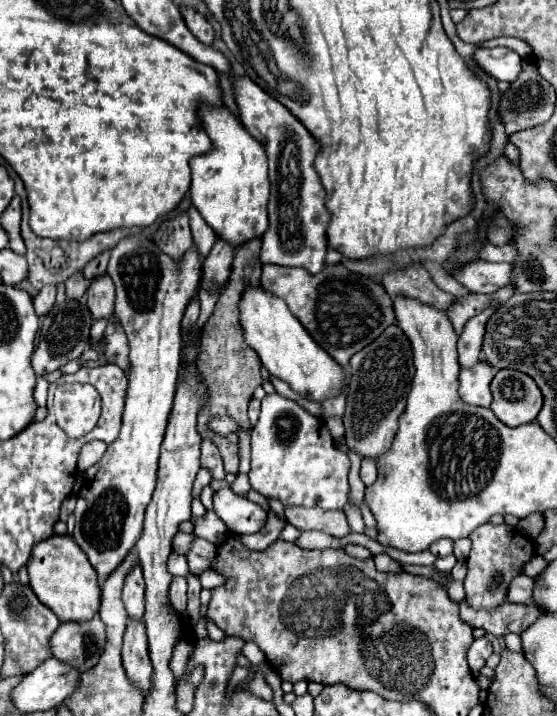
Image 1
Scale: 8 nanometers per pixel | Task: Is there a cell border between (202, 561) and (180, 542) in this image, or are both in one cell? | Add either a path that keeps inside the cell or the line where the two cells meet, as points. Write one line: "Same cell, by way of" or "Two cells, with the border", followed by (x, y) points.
Two cells, with the border (186, 555), (188, 552), (191, 552), (191, 549), (194, 547), (195, 539), (197, 537)

